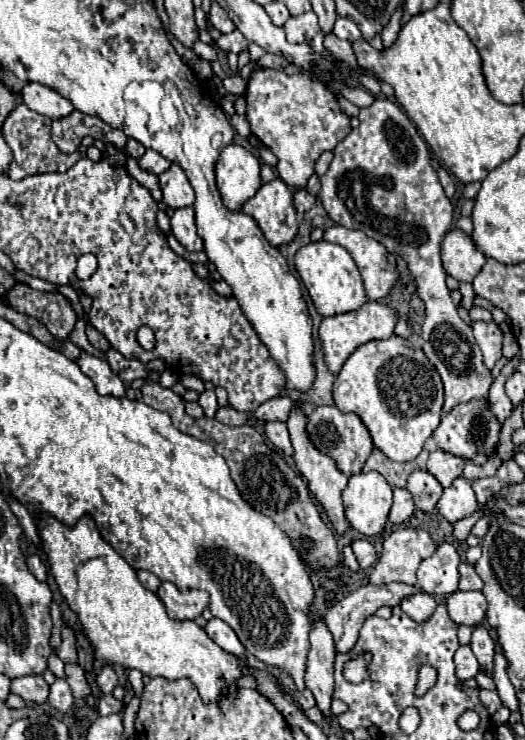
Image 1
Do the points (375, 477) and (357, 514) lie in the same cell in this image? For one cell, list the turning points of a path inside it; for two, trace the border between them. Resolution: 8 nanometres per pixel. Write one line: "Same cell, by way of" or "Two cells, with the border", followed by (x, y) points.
Same cell, by way of (366, 496)

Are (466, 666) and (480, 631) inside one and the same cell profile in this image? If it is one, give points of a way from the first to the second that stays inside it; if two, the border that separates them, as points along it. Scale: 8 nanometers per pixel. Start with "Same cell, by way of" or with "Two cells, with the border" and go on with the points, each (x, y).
Two cells, with the border (470, 645), (471, 650), (473, 650), (473, 654), (475, 654), (477, 660), (479, 661), (479, 664), (481, 665), (482, 670)

